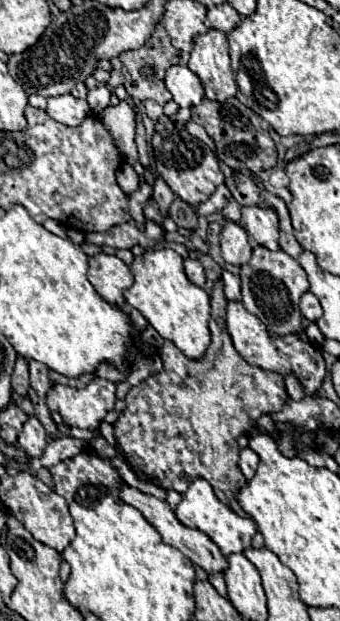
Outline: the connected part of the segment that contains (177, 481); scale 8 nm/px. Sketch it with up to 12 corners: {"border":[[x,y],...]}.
{"border":[[225,328],[125,396],[115,448],[139,480],[205,478],[247,518],[237,438],[279,412],[283,376],[247,364]]}

